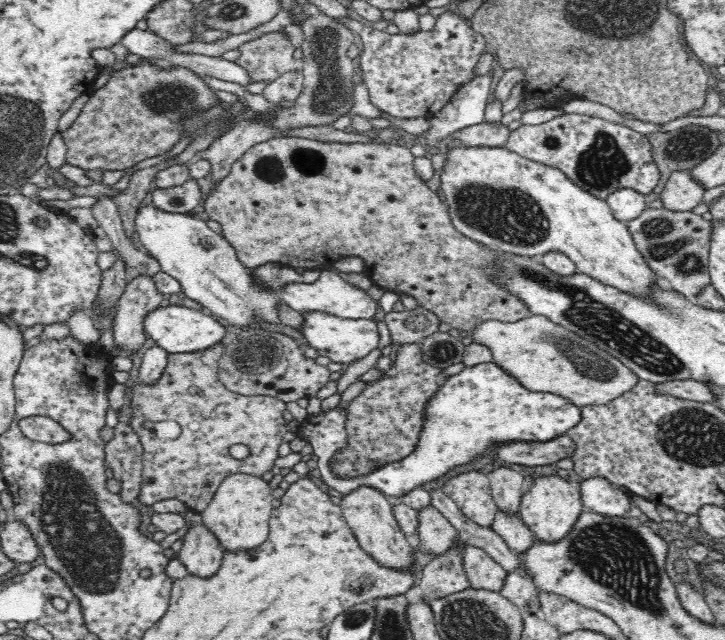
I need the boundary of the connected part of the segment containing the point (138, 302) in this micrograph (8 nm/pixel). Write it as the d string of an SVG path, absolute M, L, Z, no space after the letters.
M133 272L132 278L126 282L113 318L115 344L123 350L124 355L131 355L146 342L146 335L142 329L144 316L150 310L160 307L162 296L156 288L155 280L149 274Z

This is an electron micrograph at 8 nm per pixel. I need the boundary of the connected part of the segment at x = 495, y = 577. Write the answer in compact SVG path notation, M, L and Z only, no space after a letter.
M468 545L463 556L463 569L469 586L475 589L499 592L504 586L507 570L494 561L484 550Z

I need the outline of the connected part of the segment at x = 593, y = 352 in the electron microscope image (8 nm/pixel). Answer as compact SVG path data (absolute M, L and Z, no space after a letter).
M529 315L516 322L497 320L483 322L472 333L474 341L487 346L493 354L493 361L508 374L520 381L520 384L532 392L551 392L571 400L576 406L605 405L611 400L626 394L634 388L640 378L621 360L602 350L593 342L550 322L540 315Z

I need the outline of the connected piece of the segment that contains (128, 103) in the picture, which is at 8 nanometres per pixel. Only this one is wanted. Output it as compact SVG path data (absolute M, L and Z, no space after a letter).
M150 65L120 67L118 71L112 73L112 78L105 86L93 89L77 118L62 132L61 135L67 146L66 162L88 171L94 168L124 170L146 158L160 156L180 140L182 127L178 127L178 120L184 118L184 114L192 114L192 110L206 110L214 102L216 94L212 88L192 70L178 67L161 70L159 66Z

